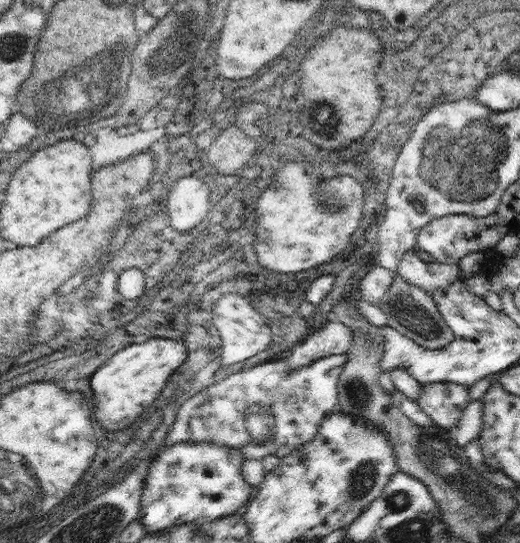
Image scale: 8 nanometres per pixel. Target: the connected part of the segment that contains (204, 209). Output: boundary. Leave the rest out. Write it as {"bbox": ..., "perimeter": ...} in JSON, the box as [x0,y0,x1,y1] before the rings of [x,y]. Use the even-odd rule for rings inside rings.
{"bbox":[168,177,210,231],"perimeter":[[[182,177],[170,189],[168,203],[170,203],[168,212],[170,217],[174,219],[172,227],[179,227],[178,231],[186,231],[180,227],[196,227],[198,217],[204,219],[208,215],[208,211],[210,211],[210,187],[196,177]]]}

